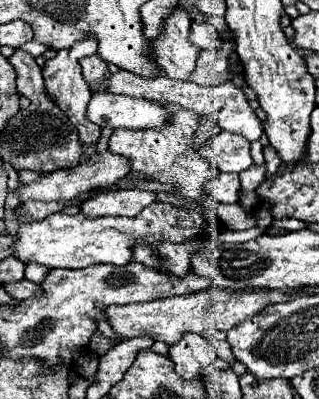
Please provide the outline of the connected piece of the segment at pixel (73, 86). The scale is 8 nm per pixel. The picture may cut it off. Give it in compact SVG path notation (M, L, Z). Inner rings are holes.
M85 35L85 39L77 41L73 47L57 51L57 55L55 55L53 59L49 59L49 61L45 63L45 69L43 69L43 79L45 79L47 91L55 97L57 105L65 111L65 115L67 115L67 117L71 119L71 123L77 127L79 139L81 139L81 143L85 143L85 145L97 143L97 139L99 139L99 135L101 135L101 129L99 129L95 123L89 123L89 119L85 117L91 91L89 91L89 85L85 83L85 79L83 79L83 75L81 75L81 63L79 63L83 57L89 57L89 55L93 55L93 53L97 53L97 39L95 39L93 35Z

